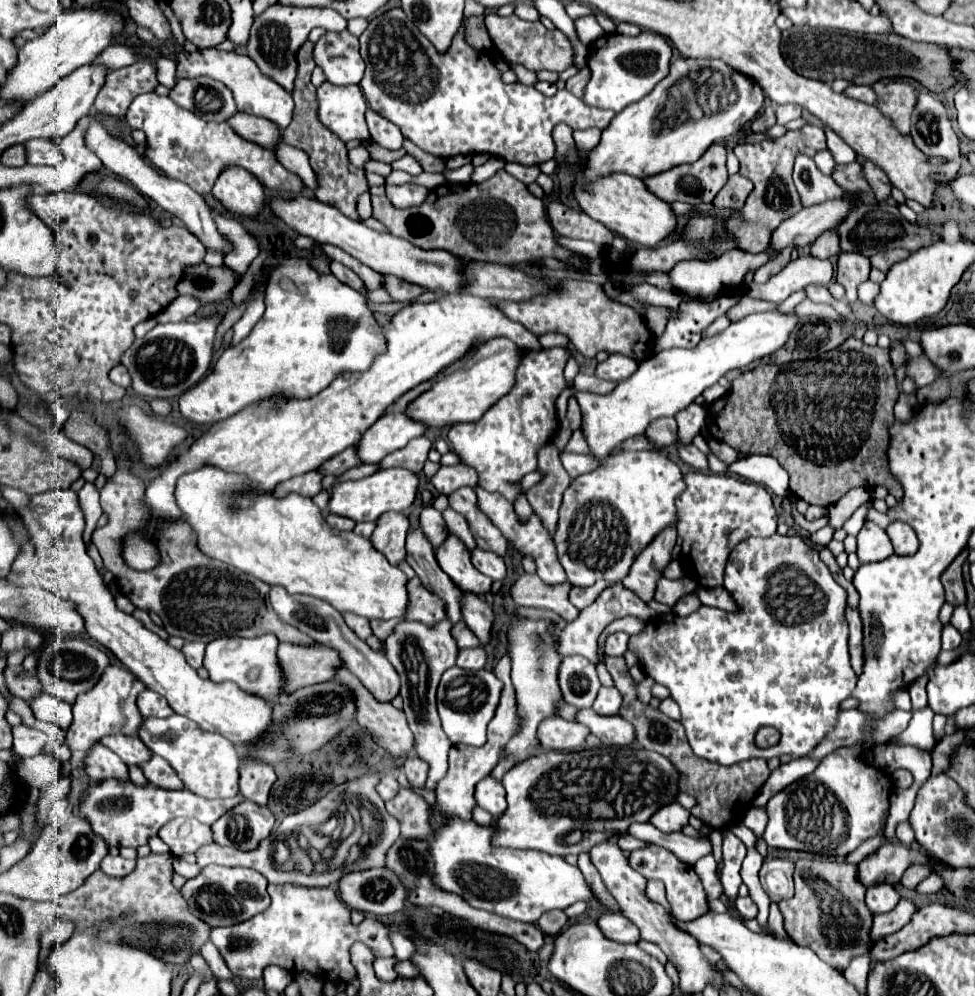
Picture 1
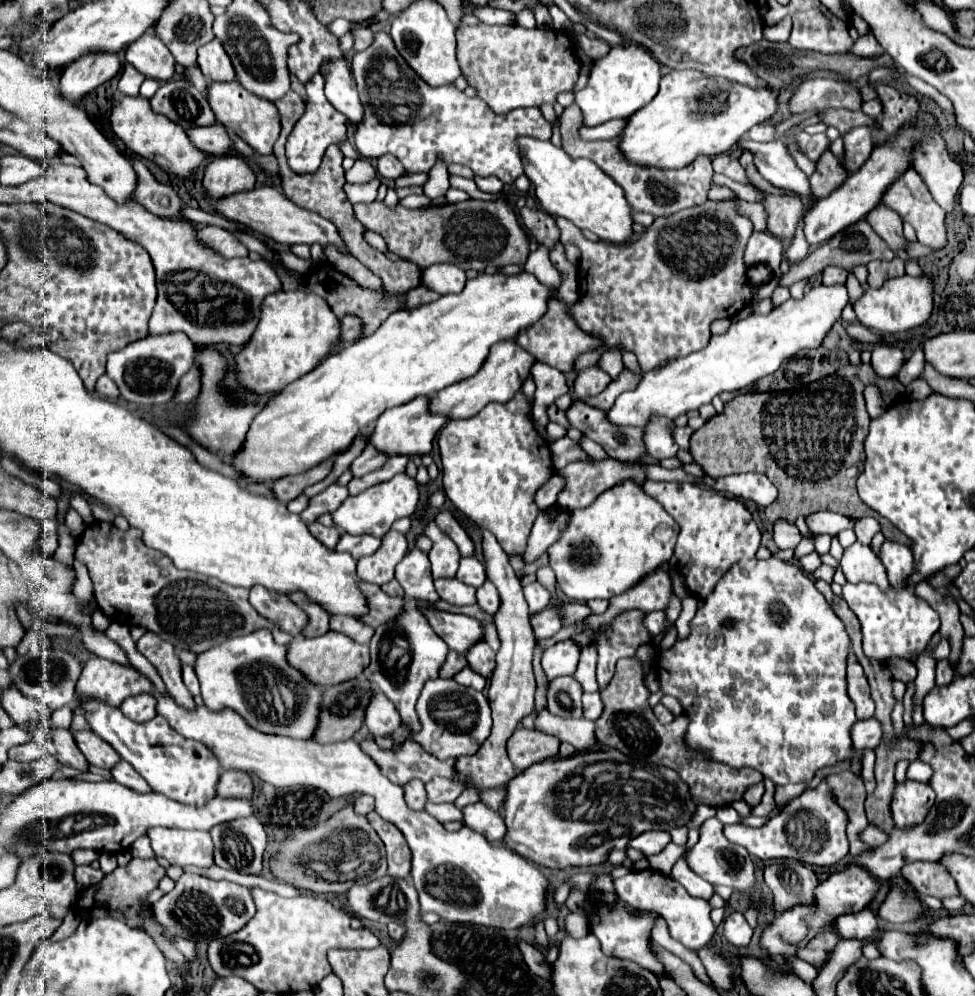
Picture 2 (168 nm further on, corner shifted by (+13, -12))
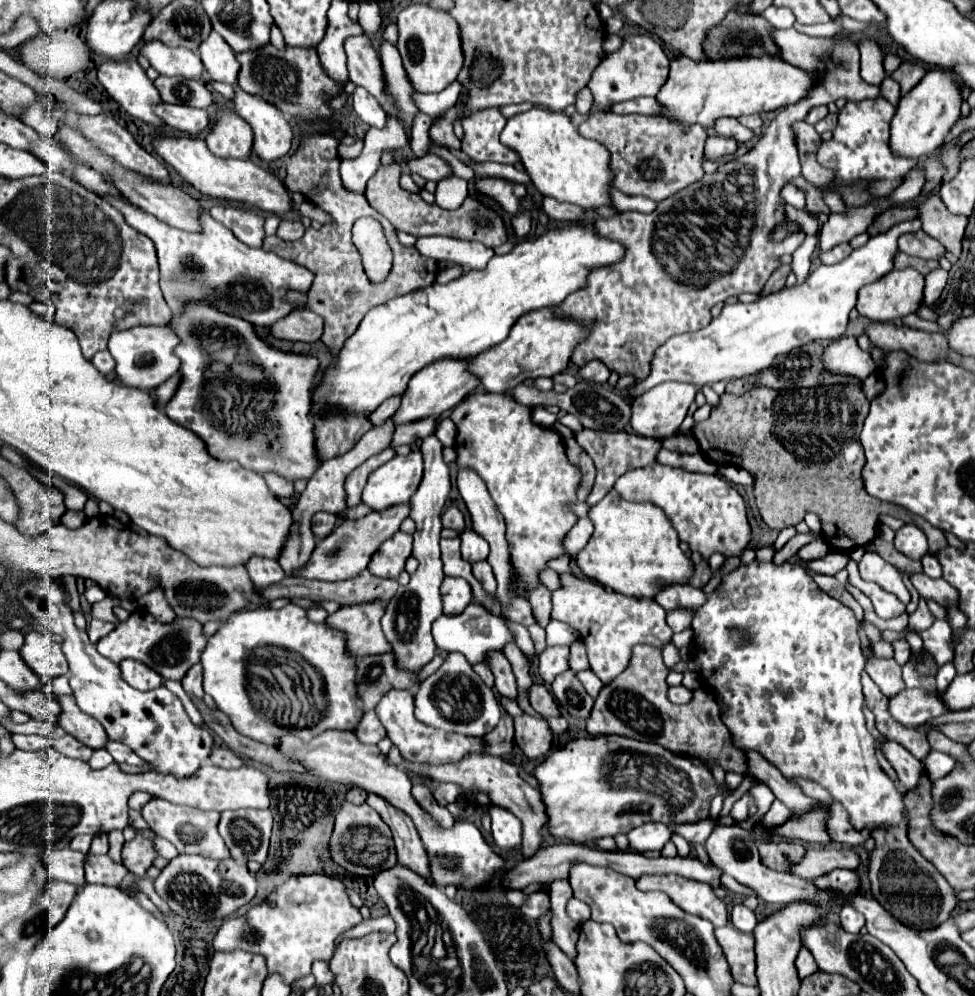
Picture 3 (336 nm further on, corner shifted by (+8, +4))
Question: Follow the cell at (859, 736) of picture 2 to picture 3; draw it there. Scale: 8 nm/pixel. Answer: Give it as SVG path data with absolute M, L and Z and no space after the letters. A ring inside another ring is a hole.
M921 688L899 692L897 696L893 696L889 700L887 710L893 720L901 722L907 728L917 728L917 726L925 724L929 718L935 718L935 716L947 712L947 708L937 698L937 692L927 694Z

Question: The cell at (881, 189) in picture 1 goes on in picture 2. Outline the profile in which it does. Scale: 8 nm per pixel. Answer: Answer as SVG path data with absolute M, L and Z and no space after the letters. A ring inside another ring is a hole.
M878 204L872 212L868 212L866 220L870 226L886 240L886 244L892 248L892 252L906 250L908 240L902 234L902 220L896 212L892 212L888 206Z

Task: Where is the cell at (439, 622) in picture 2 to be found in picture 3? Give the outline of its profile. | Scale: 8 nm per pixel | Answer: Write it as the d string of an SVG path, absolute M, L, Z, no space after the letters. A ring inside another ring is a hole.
M469 604L459 616L439 616L433 624L433 638L435 644L445 650L445 652L461 652L471 664L475 662L485 662L487 652L491 650L501 650L511 638L509 628L505 626L505 622L497 616L493 616L491 612L487 612L483 606L479 604Z

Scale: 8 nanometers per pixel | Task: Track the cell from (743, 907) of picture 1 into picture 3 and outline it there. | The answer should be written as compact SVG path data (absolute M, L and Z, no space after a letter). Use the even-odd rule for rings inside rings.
M737 904L731 910L731 924L741 932L753 932L753 928L757 926L757 918L749 908L745 908L743 904Z

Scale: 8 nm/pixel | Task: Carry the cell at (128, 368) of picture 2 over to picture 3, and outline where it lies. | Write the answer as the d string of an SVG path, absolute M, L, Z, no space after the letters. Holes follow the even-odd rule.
M133 326L129 330L119 330L113 332L109 338L109 352L115 358L117 366L115 366L115 374L117 378L133 388L141 388L141 390L155 390L161 382L165 382L167 378L171 378L177 370L179 370L179 358L175 356L175 348L181 344L181 338L175 334L175 330L171 326Z

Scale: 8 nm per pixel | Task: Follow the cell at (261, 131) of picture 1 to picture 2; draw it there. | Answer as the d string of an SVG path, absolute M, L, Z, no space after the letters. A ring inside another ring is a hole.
M214 124L214 126L206 126L206 128L188 128L186 134L192 140L192 144L198 146L208 158L220 156L220 154L226 154L232 150L232 140L224 126Z

